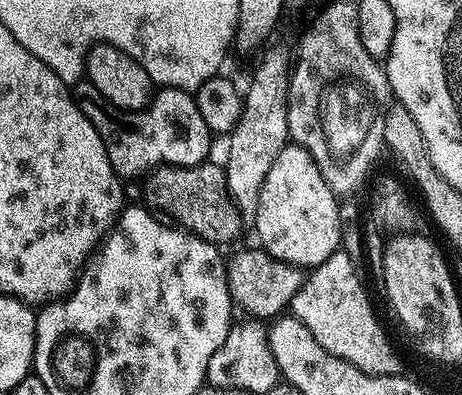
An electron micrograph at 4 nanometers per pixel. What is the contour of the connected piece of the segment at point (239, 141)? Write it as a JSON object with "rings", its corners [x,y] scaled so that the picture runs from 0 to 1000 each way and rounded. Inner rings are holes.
{"rings":[[[584,114],[571,129],[565,159],[539,208],[539,230],[526,238],[522,291],[509,324],[494,342],[496,382],[487,390],[483,428],[491,446],[491,476],[524,544],[554,544],[561,516],[561,486],[595,395],[628,357],[621,314],[621,263],[626,261],[626,192],[630,185],[630,127],[617,116]],[[582,127],[582,129],[580,129]]]}

